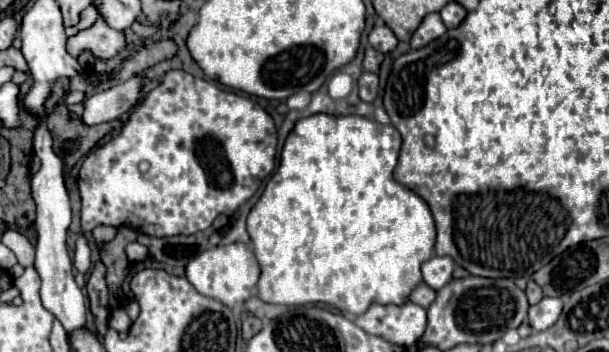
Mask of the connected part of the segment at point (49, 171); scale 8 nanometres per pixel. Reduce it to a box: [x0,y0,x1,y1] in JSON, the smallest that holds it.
[31,124,85,332]

